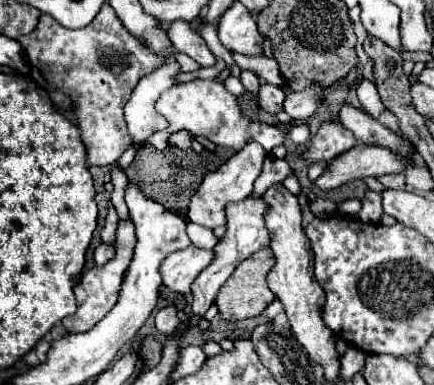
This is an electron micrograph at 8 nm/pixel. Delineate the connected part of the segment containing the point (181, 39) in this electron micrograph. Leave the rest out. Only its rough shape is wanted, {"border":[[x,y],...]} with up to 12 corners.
{"border":[[171,22],[167,36],[177,52],[199,66],[215,66],[215,56],[189,22]]}

